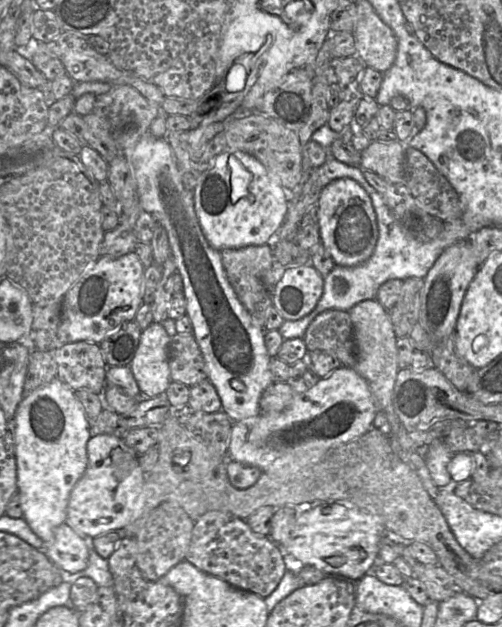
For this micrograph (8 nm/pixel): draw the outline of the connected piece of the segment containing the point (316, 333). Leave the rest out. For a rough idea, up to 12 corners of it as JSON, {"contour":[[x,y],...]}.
{"contour":[[348,311],[318,314],[303,340],[308,352],[324,351],[345,367],[356,364]]}

